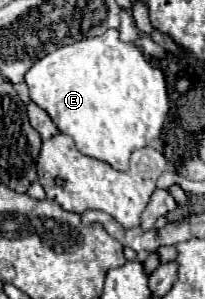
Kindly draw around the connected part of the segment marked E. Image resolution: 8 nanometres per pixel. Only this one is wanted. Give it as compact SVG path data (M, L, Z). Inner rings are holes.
M107 30L103 36L85 38L71 46L57 48L27 70L25 82L31 100L51 116L63 134L69 134L75 140L81 154L103 160L121 172L127 170L131 152L157 140L167 122L169 96L163 72L153 68L135 46L123 44L117 30Z

